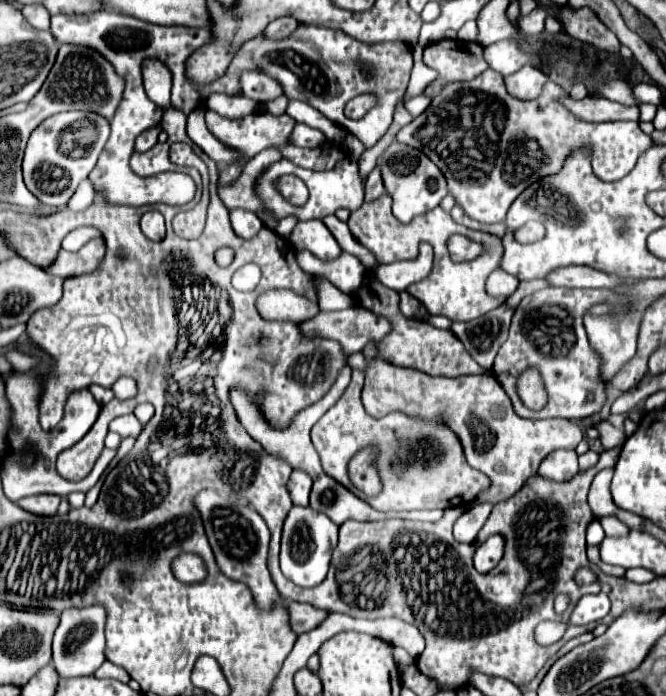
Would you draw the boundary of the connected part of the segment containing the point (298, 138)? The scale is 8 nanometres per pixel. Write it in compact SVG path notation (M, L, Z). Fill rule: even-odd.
M296 122L295 129L291 133L291 141L301 147L319 147L321 143L325 143L325 135L319 129Z

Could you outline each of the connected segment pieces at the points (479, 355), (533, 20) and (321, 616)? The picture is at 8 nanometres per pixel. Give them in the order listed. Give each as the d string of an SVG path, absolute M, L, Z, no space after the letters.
M505 303L503 307L497 307L495 311L489 311L475 321L453 321L451 331L483 369L491 369L499 347L509 335L513 313L515 311Z
M539 5L537 9L533 9L529 15L519 17L517 19L517 27L523 35L541 35L545 29L545 19L547 19L547 9L543 5Z
M291 601L287 607L289 607L291 629L293 629L297 635L307 633L307 631L319 627L319 625L327 619L327 615L329 615L329 611L317 609L317 607L307 605L307 603L295 603L295 601Z

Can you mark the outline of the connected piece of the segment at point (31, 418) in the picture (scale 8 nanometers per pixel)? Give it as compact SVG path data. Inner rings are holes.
M35 370L16 373L22 374L14 374L6 382L5 387L5 397L7 397L9 407L11 407L11 428L8 437L11 447L13 447L13 452L5 459L5 463L1 467L1 479L3 479L3 491L5 491L5 495L11 501L19 501L23 497L41 495L41 493L55 493L55 495L61 495L61 497L65 497L65 495L69 495L73 491L87 493L99 481L99 477L103 475L103 471L107 469L107 465L113 461L115 450L104 448L99 461L93 467L93 471L83 481L79 481L79 483L63 479L57 473L57 469L55 469L55 459L57 459L57 456L63 449L73 447L79 439L83 439L83 435L95 423L101 405L93 399L93 395L87 389L74 391L67 399L64 416L61 419L61 423L59 423L59 429L53 429L49 433L41 431L39 421L37 421L37 403L39 403L39 397L41 396L40 373ZM23 447L31 449L33 451L33 459L35 459L35 463L25 465L25 467L23 467L23 453L19 453L19 451L23 451Z

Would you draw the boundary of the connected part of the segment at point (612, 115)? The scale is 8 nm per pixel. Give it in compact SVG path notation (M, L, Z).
M587 95L581 101L567 97L565 107L571 107L575 115L581 115L587 121L639 121L639 107L621 105L609 99L599 99L595 95Z

